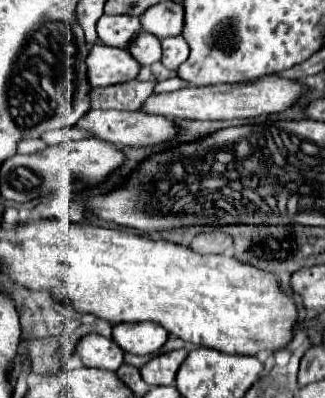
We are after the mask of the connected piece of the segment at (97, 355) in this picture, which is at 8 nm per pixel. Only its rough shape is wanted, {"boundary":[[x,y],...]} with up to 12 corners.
{"boundary":[[90,333],[76,343],[86,367],[116,371],[124,351]]}

